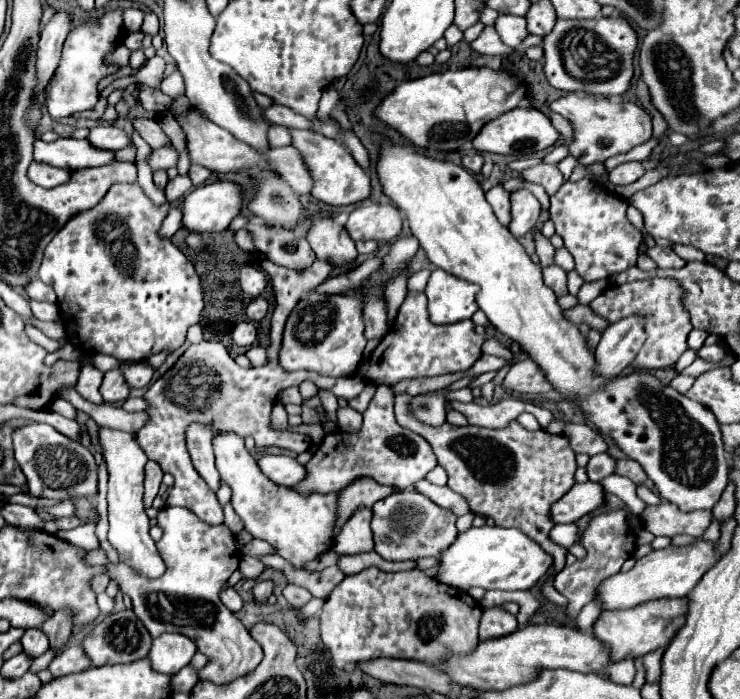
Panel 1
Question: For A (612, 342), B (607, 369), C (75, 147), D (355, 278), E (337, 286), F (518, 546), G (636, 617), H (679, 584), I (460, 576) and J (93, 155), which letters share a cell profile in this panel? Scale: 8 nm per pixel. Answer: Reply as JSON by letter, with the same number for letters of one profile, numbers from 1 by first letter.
{"A":1,"B":1,"C":2,"D":3,"E":3,"F":4,"G":5,"H":6,"I":4,"J":2}

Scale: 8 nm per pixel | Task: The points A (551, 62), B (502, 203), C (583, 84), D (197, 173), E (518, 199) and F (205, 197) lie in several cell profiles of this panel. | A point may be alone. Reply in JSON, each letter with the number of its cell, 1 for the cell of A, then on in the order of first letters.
{"A":1,"B":2,"C":1,"D":3,"E":4,"F":5}

